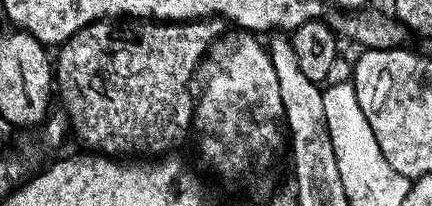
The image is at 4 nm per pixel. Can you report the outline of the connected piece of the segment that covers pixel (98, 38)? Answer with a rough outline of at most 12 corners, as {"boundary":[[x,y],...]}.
{"boundary":[[219,18],[100,19],[54,55],[71,134],[160,157]]}

